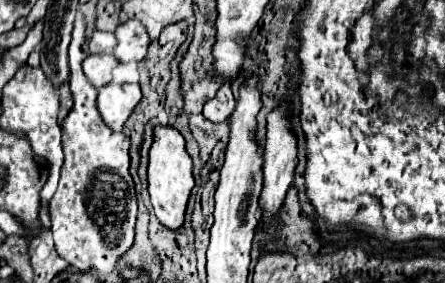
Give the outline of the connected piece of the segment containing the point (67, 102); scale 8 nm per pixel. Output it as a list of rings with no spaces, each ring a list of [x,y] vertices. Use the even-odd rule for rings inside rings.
[[[65,81],[65,85],[61,85],[61,109],[59,109],[58,124],[61,126],[64,118],[69,113],[69,109],[73,107],[73,97],[71,97],[71,89],[69,89],[69,81]]]

